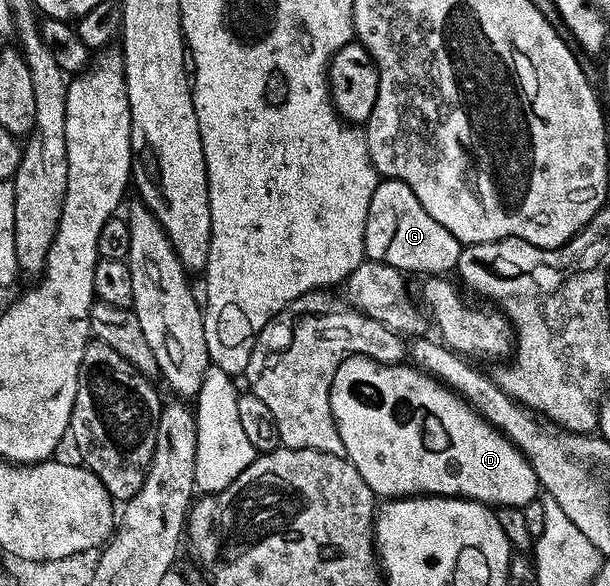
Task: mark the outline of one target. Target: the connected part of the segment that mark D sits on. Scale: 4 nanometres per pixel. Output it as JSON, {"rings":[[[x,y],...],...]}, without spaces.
{"rings":[[[348,355],[341,361],[337,373],[331,382],[331,412],[335,418],[337,429],[341,433],[341,441],[347,450],[346,458],[365,477],[369,489],[375,492],[376,496],[386,497],[388,500],[405,499],[408,497],[442,497],[445,499],[472,499],[478,503],[486,503],[492,508],[513,506],[523,508],[527,502],[533,502],[540,494],[541,486],[538,475],[534,472],[533,465],[526,459],[517,444],[507,439],[493,424],[487,422],[480,416],[466,399],[460,397],[446,384],[440,382],[434,375],[420,370],[414,365],[403,367],[402,362],[379,363],[370,359],[368,355]]]}

